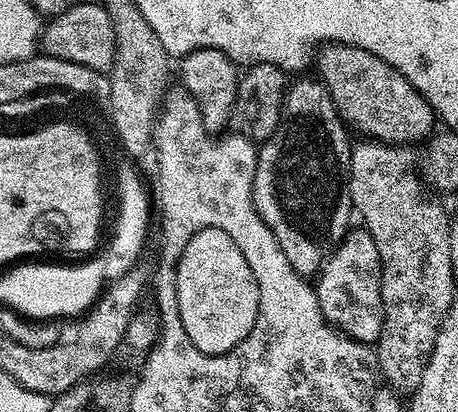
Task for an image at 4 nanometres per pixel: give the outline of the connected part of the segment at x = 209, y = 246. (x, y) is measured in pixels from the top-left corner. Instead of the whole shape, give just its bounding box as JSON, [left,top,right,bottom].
[157,224,261,356]

